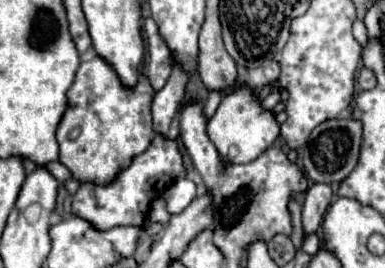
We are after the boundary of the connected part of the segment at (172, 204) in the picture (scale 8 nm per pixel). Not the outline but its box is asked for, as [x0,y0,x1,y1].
[163,177,197,213]

